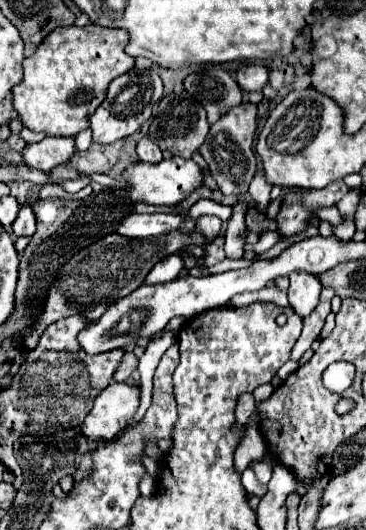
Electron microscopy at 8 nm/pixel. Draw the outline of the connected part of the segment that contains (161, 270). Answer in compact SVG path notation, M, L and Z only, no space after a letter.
M169 255L165 259L161 259L153 269L151 273L147 275L145 283L167 283L167 281L173 281L179 277L179 273L185 269L185 261L181 255Z

